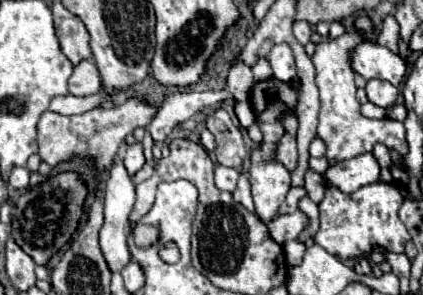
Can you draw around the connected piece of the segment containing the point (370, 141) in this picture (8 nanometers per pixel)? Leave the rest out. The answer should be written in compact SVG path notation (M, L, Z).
M349 31L341 35L335 41L319 43L313 55L315 65L315 83L319 87L321 95L321 113L319 113L319 127L317 137L325 143L329 159L329 165L341 163L341 159L351 159L361 153L371 151L377 143L387 145L389 149L395 149L401 157L407 153L407 141L405 141L405 127L401 121L393 119L367 119L359 111L355 111L355 83L353 83L353 71L349 65L351 49L363 41L363 35L359 31Z

